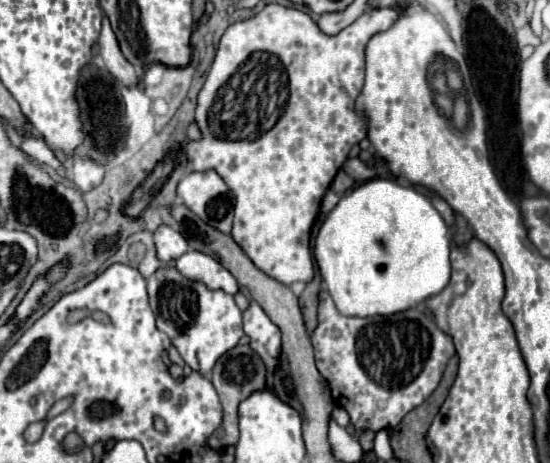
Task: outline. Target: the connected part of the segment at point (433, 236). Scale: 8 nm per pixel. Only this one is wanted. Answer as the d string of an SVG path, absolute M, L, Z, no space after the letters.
M371 178L355 186L339 204L329 212L327 220L319 228L315 240L315 258L319 272L337 310L343 316L389 316L419 306L427 298L439 294L451 278L451 236L449 226L435 210L431 200L417 192L397 184L391 178Z

